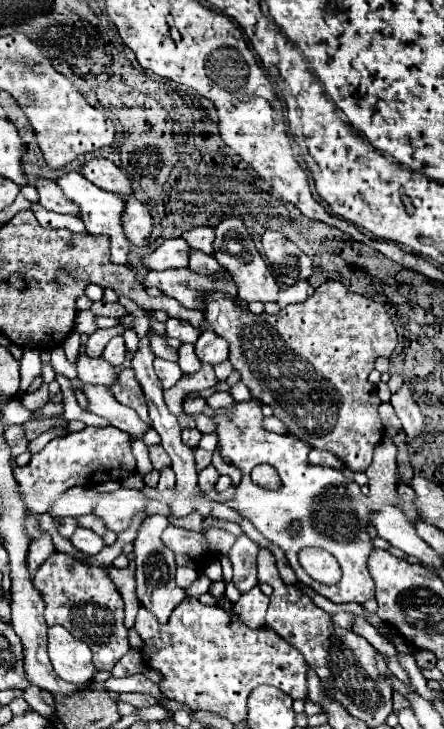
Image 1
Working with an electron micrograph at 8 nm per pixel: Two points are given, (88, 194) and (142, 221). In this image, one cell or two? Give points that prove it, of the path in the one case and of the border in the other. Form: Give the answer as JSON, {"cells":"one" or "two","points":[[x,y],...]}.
{"cells":"two","points":[[126,197],[126,207],[121,219],[126,238],[128,238],[128,240],[131,242],[131,245]]}

